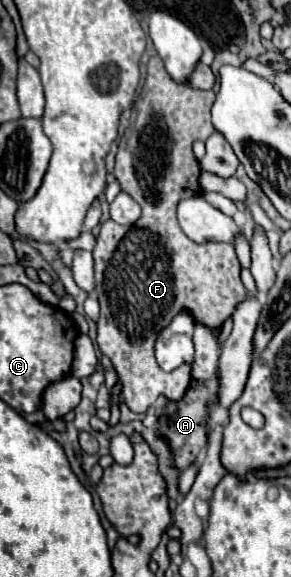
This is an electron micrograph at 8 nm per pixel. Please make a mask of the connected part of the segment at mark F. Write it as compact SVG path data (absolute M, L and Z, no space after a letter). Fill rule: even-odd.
M152 56L148 60L148 74L146 74L146 82L142 86L142 92L138 96L138 100L134 102L134 112L130 116L130 126L126 128L124 136L120 138L120 144L118 144L118 154L116 154L116 168L114 168L114 176L116 180L120 182L120 188L122 192L130 194L134 200L138 200L138 204L142 206L142 218L134 224L134 226L122 226L118 222L112 222L112 220L106 220L100 228L100 234L96 238L96 246L92 250L94 254L94 268L96 268L96 294L98 294L98 300L100 300L100 318L98 318L98 346L102 350L102 354L106 354L116 372L118 372L118 380L120 384L124 386L122 390L122 400L128 404L128 408L132 412L138 412L138 414L144 414L156 400L158 394L164 394L168 400L180 400L186 390L188 390L188 384L192 380L191 366L182 365L178 367L174 372L164 372L158 364L156 364L156 358L154 354L154 340L158 336L158 330L162 330L166 324L170 324L170 320L178 314L178 310L190 310L190 314L196 318L196 322L200 324L206 324L210 328L220 328L222 322L232 314L232 310L236 310L236 306L240 302L244 302L244 298L248 296L246 294L246 288L240 280L240 262L236 258L236 252L234 252L234 246L232 244L222 244L222 242L208 242L208 244L198 244L198 242L192 242L180 228L178 220L176 220L176 206L180 200L184 200L184 194L186 198L192 198L192 196L198 196L200 194L200 164L192 152L192 144L196 140L202 140L202 138L208 138L212 132L214 132L214 126L212 126L212 102L216 100L216 92L202 92L198 88L192 88L192 86L178 86L176 82L172 82L172 78L166 74L162 62L158 56Z

